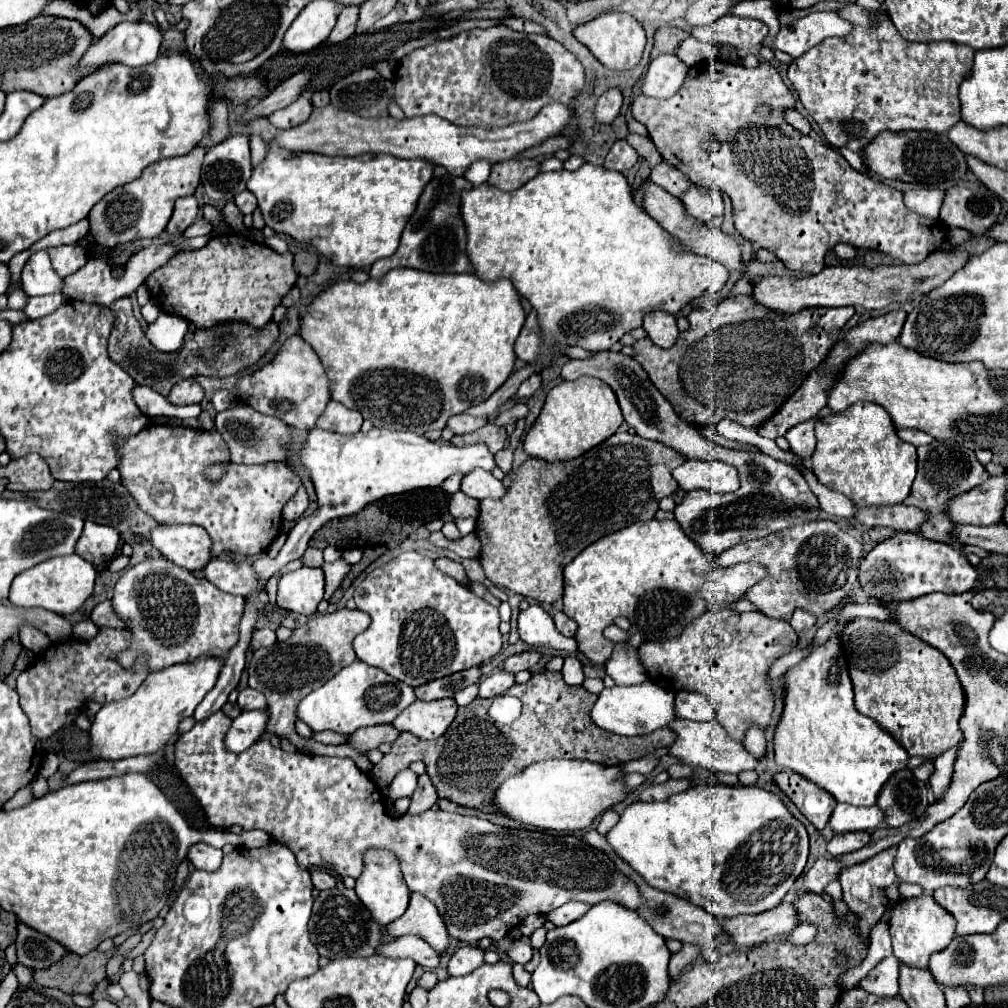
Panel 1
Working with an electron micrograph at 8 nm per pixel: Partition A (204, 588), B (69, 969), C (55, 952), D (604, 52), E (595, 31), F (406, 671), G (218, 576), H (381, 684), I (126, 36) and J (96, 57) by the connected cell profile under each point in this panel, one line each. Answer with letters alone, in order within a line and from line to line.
A
B
C
D E
F
G
H
I J

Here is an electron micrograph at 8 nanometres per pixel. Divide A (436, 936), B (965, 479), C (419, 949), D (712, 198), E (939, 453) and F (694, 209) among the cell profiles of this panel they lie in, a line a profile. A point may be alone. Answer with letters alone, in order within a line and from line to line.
A
B E
C
D F

